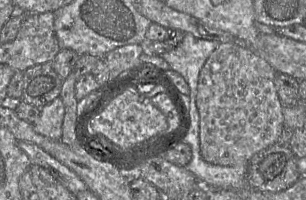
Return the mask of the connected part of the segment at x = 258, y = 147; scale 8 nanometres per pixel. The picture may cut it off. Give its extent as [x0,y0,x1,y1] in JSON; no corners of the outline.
[196,43,283,166]

